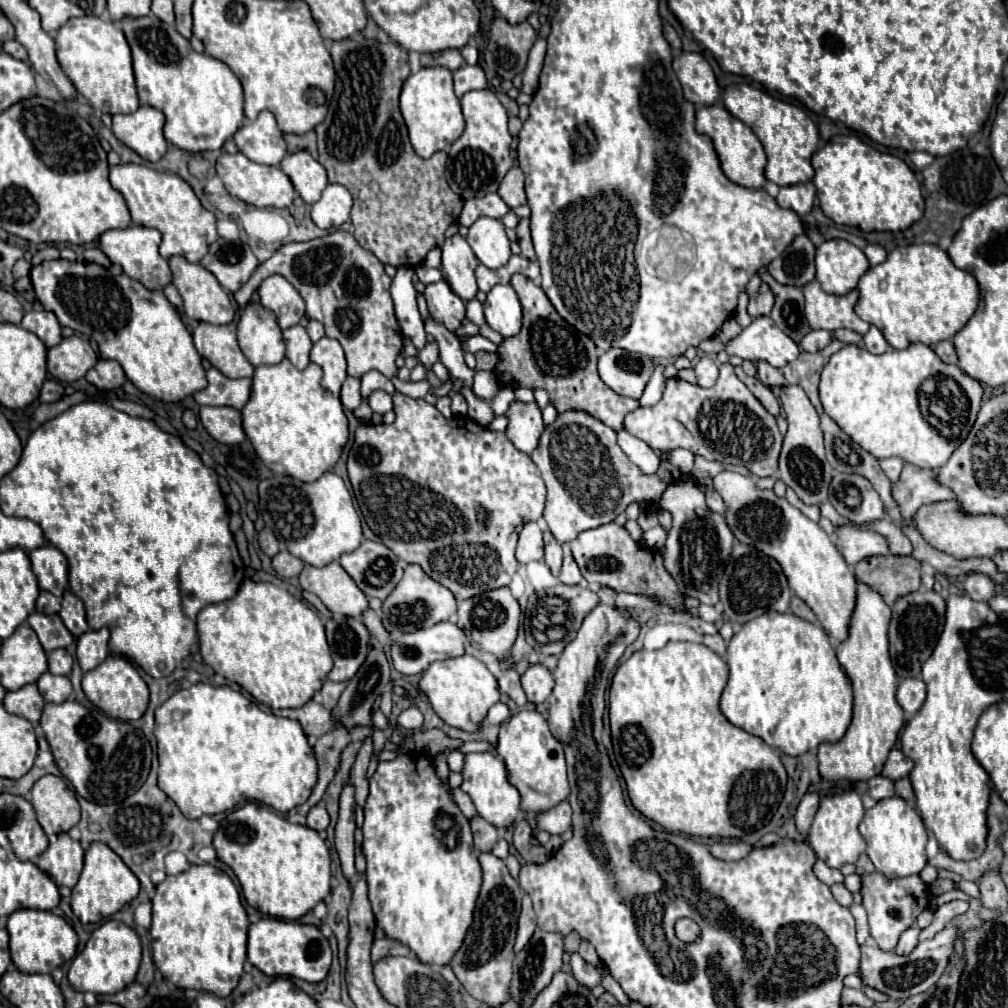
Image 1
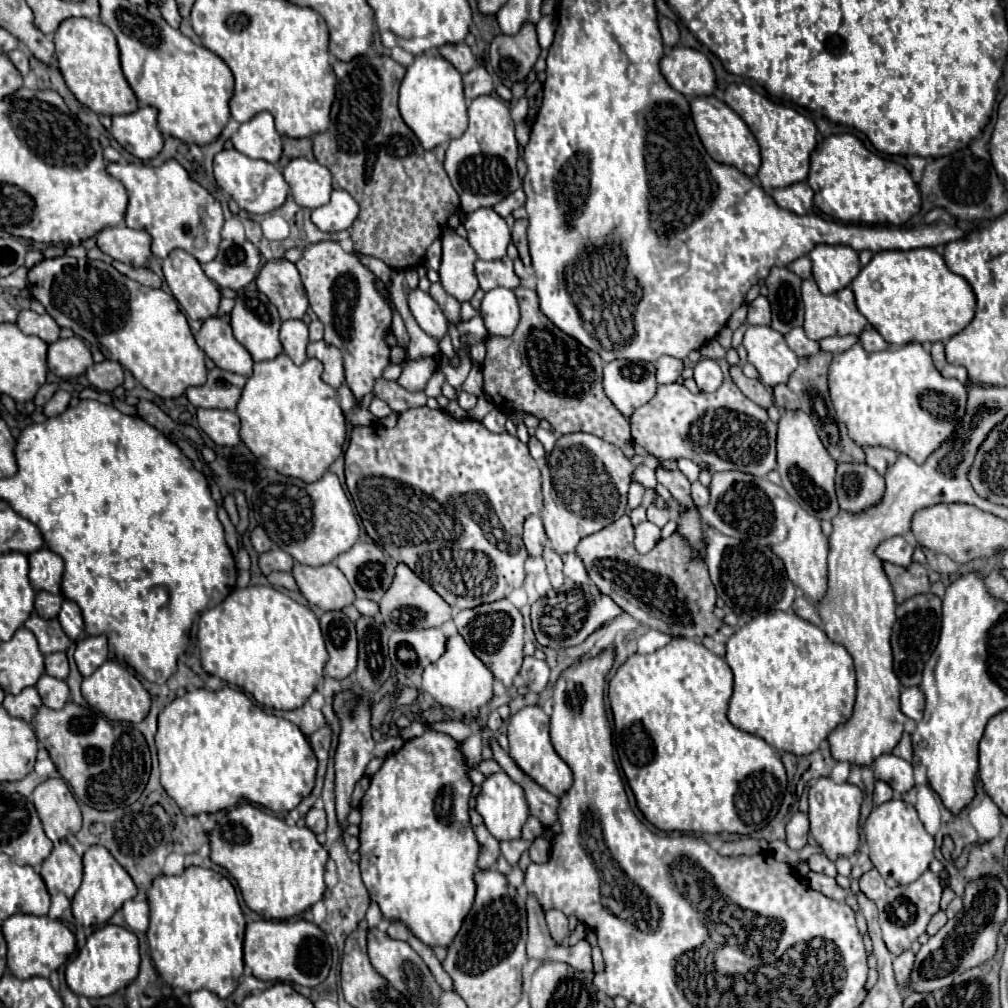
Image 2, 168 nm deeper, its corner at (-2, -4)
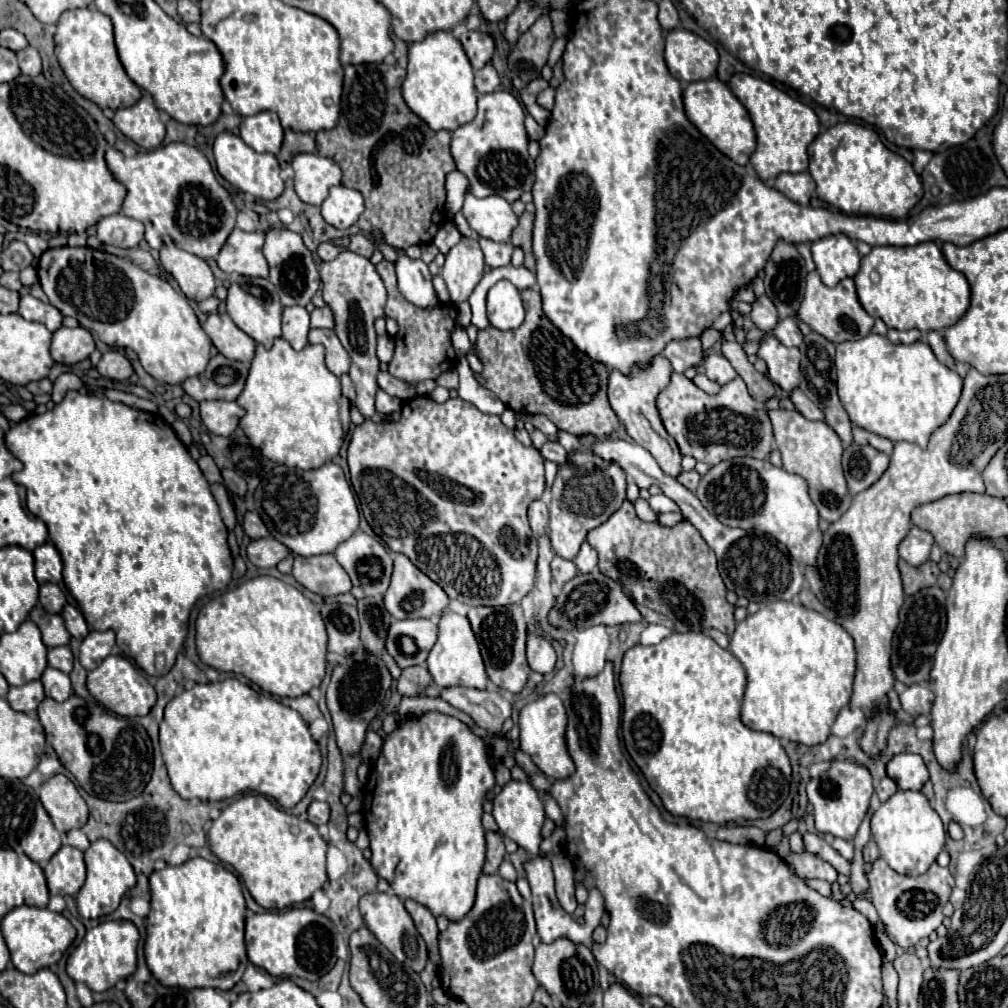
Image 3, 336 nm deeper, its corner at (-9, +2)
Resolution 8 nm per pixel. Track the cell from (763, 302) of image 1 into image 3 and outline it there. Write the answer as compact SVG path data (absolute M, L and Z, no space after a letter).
M760 296L760 298L752 304L750 318L752 318L752 322L754 322L760 330L768 332L768 330L772 330L772 328L776 326L776 322L778 322L776 306L772 304L772 300L770 300L768 296Z

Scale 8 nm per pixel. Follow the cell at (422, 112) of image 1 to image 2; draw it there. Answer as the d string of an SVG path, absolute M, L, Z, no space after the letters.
M417 56L401 82L399 112L425 150L433 150L441 144L449 144L453 138L459 138L467 130L467 106L461 74L441 56Z

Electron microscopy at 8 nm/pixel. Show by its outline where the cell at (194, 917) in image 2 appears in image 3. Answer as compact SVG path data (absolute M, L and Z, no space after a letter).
M204 858L186 860L180 866L166 866L150 876L150 914L146 918L146 944L144 956L152 976L164 986L178 988L216 988L230 990L240 982L248 964L244 948L244 914L246 904L238 878L220 864L212 864Z

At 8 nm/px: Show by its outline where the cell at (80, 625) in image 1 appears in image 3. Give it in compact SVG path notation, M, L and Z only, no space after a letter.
M66 604L62 610L62 618L66 624L66 630L76 638L76 640L84 640L88 636L88 624L84 620L84 616L80 614L78 608L74 608L72 604Z

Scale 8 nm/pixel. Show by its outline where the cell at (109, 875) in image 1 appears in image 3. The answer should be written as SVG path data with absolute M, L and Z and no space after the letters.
M108 840L92 842L90 848L84 852L84 860L86 860L86 882L76 896L76 904L82 918L96 920L100 916L112 914L118 908L122 896L130 888L134 888L136 874L132 872L132 864L128 864L126 856L122 852L116 852L116 846L108 844Z

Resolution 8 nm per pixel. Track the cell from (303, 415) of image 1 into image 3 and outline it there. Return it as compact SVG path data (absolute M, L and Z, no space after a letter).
M276 338L272 348L264 348L262 344L258 344L250 366L250 374L246 378L246 386L236 398L236 402L246 412L240 418L240 428L250 438L252 446L256 446L272 462L290 468L320 468L338 454L349 433L350 401L340 390L340 380L324 364L322 344L306 344L302 350L294 350L284 338Z

